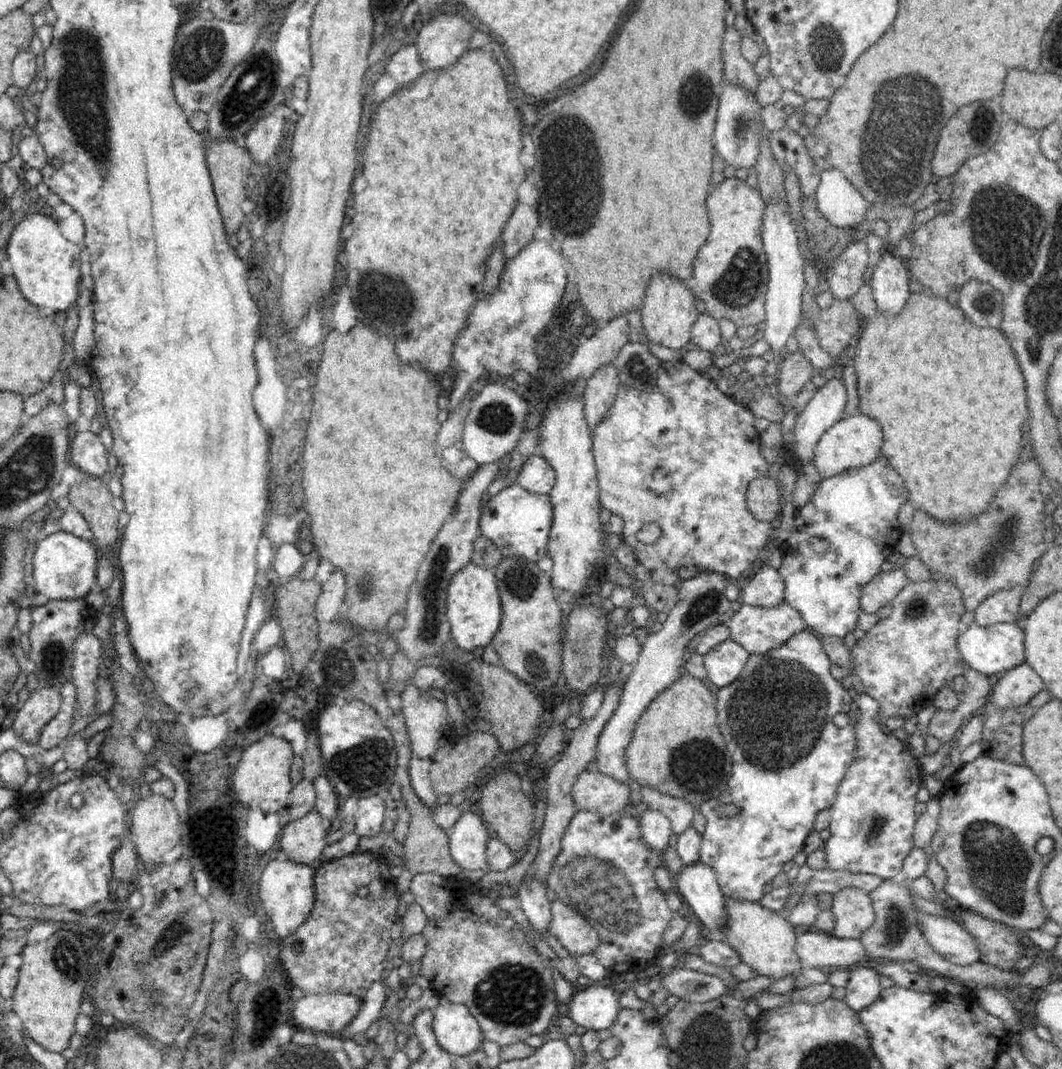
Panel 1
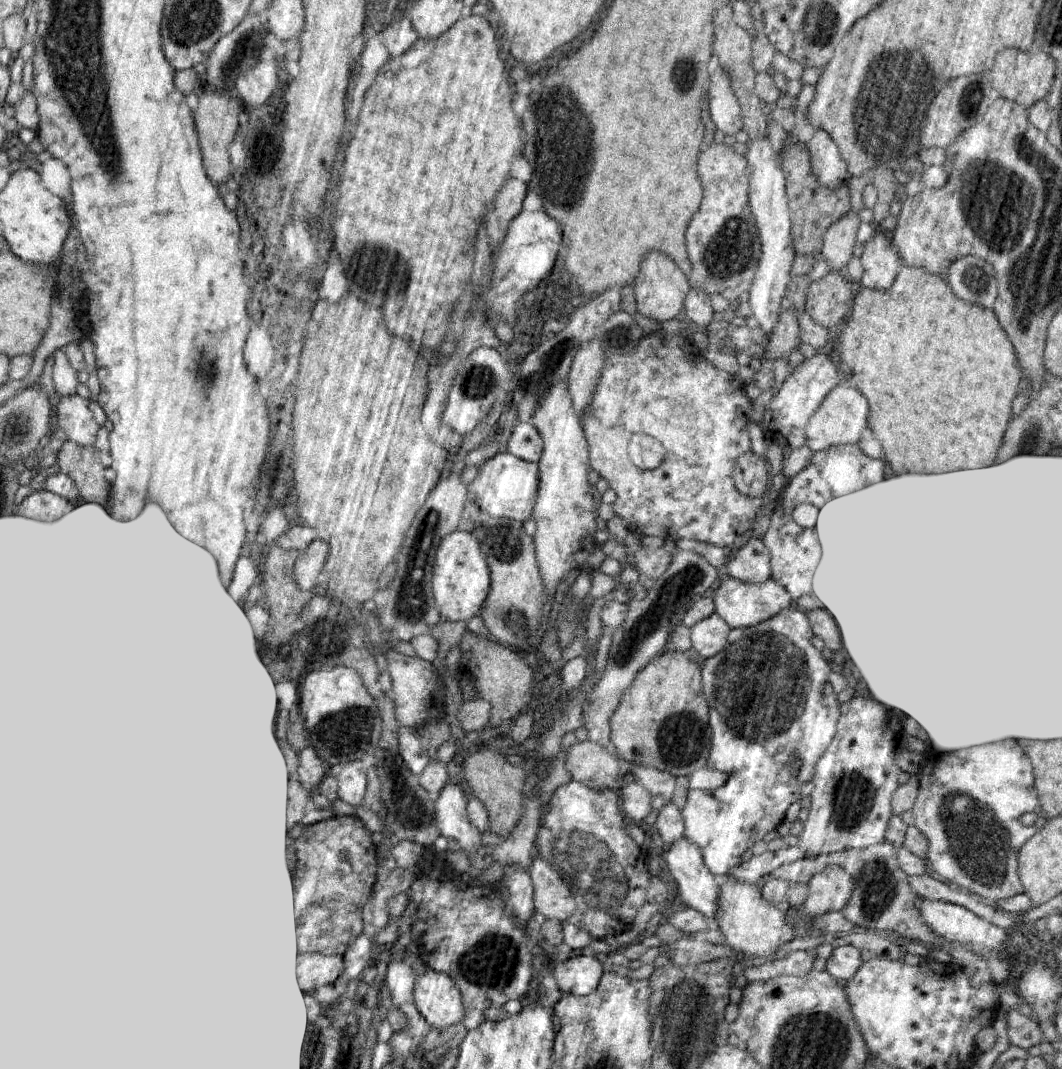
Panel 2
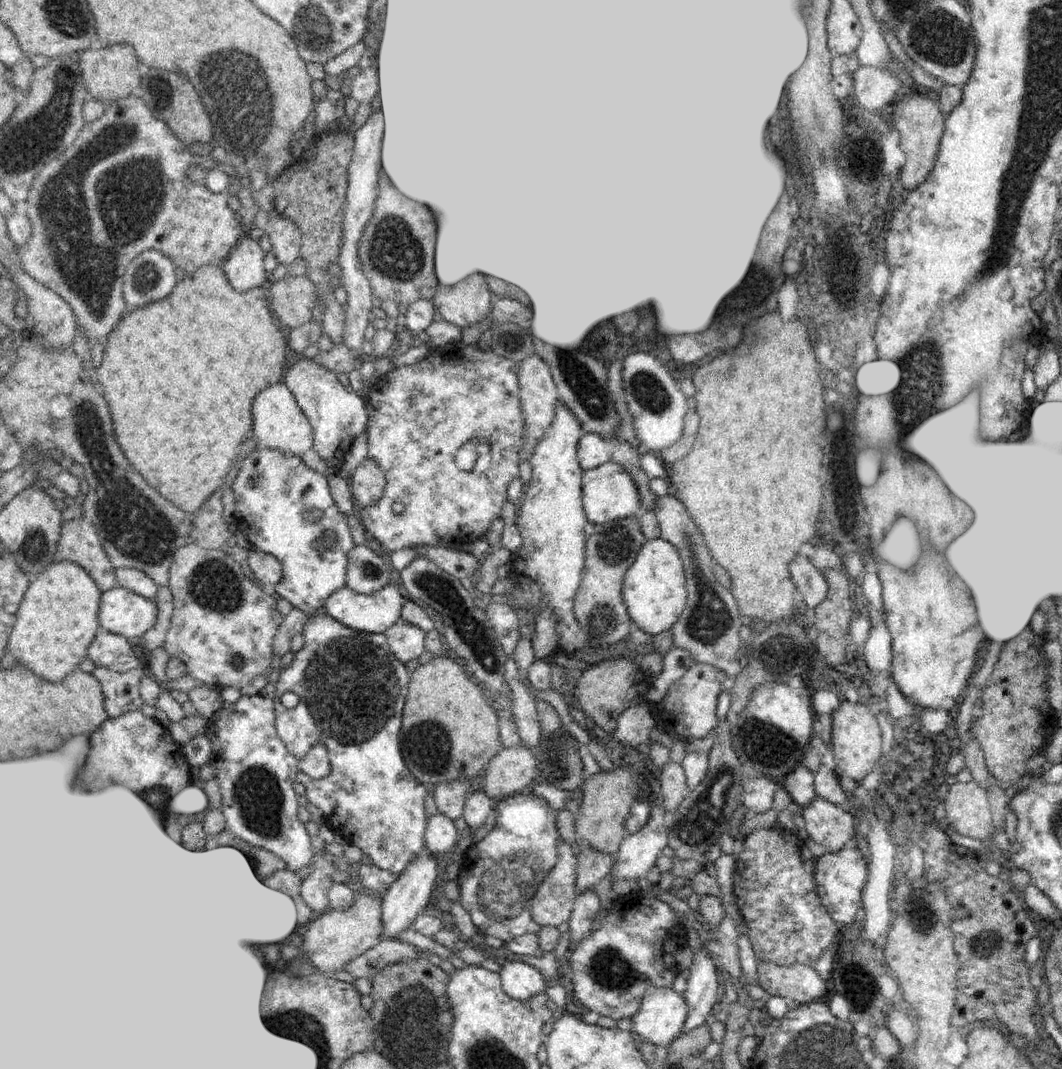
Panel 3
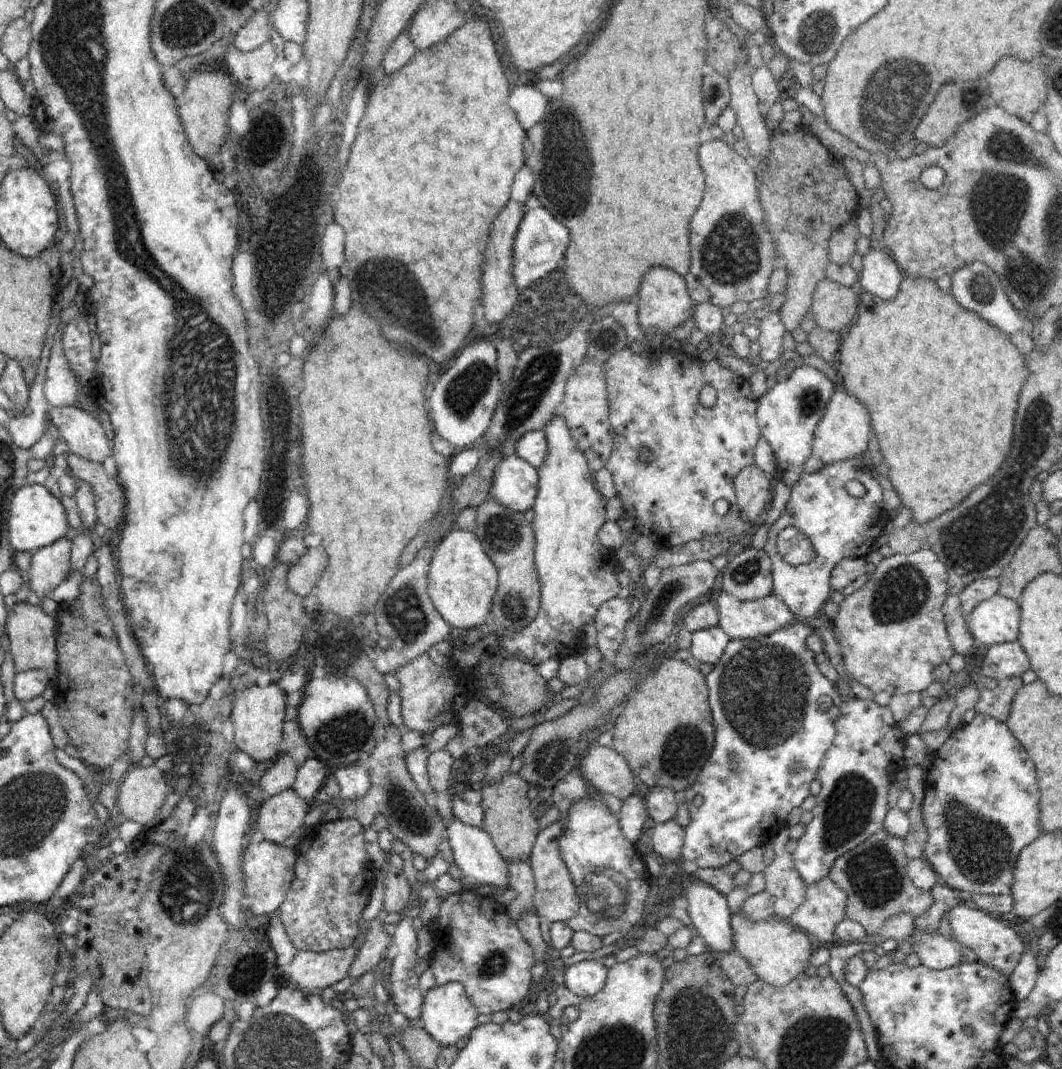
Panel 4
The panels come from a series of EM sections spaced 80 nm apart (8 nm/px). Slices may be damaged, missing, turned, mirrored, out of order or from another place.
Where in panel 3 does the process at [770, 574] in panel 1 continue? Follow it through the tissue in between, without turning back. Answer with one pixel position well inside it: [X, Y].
[366, 574]

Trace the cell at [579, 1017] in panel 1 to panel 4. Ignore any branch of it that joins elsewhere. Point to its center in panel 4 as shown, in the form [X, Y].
[586, 979]

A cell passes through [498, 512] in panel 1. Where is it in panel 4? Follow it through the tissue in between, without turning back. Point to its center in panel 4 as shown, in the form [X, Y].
[515, 485]

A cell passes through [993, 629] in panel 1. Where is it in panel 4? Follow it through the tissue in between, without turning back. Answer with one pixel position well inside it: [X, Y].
[996, 621]

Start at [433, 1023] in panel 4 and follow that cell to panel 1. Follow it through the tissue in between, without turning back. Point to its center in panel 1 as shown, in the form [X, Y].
[455, 1030]

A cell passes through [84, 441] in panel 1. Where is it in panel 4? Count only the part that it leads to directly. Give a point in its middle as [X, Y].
[84, 433]

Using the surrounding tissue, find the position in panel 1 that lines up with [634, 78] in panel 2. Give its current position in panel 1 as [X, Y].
[643, 111]

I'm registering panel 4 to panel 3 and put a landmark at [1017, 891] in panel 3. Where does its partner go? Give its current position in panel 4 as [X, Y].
[90, 872]

